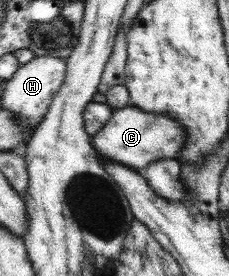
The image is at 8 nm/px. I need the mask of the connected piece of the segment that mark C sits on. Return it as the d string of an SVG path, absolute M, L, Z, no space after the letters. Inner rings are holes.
M135 105L125 108L113 109L111 118L106 126L95 137L91 138L94 151L101 157L119 161L137 172L142 172L149 163L179 158L179 154L185 150L188 131L181 121L159 112L147 112Z

